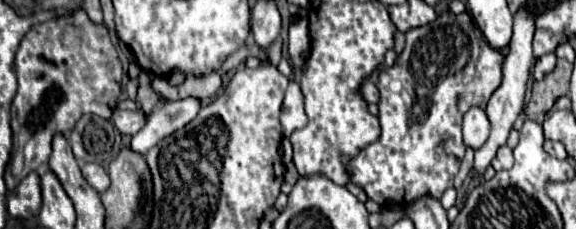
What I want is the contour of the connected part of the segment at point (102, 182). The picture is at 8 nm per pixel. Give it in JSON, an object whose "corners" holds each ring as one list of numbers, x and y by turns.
{"corners":[[85,163,85,165,81,167,81,173,83,173,85,181,87,181,91,187,95,187,99,193,103,193,103,191,109,187,109,183,111,183,107,171,105,171,101,165,97,165,97,163]]}

